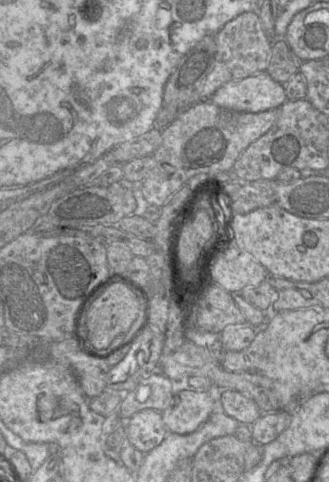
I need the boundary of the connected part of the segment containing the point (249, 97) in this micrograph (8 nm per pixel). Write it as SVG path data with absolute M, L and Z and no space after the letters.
M259 72L220 86L211 96L217 106L246 113L279 109L287 100L284 84L272 79L266 72Z

